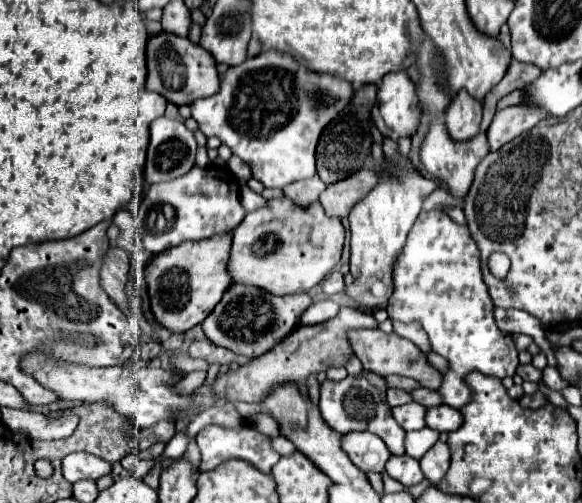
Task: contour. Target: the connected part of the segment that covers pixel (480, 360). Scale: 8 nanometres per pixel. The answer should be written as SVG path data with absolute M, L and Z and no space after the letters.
M422 211L408 235L408 243L404 247L402 257L398 257L394 265L394 293L388 301L388 319L400 323L418 321L422 329L428 333L432 349L450 361L450 369L444 373L444 385L440 393L444 395L444 403L462 409L472 401L472 389L466 383L466 375L472 371L494 375L498 379L506 375L514 375L518 367L518 351L510 335L502 333L494 321L494 303L488 293L488 287L482 279L480 267L480 249L472 241L466 225L454 223L442 211Z

